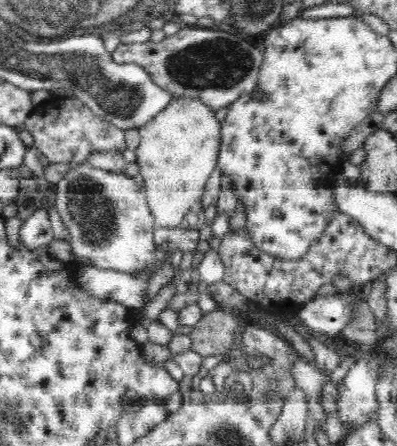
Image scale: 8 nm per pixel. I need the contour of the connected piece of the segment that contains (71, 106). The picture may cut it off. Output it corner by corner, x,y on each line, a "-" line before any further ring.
52,96
42,102
20,128
26,128
32,134
35,147
50,164
81,165
90,152
115,150
122,154
127,148
125,131
99,119
85,103
73,96

